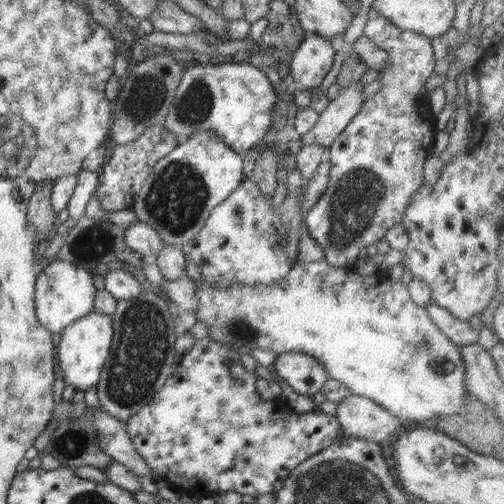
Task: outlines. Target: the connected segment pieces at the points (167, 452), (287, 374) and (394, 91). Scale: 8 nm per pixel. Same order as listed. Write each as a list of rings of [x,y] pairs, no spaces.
[[[210,336],[199,339],[179,361],[173,375],[166,379],[156,400],[127,420],[128,436],[151,471],[163,476],[181,494],[200,499],[216,491],[234,491],[255,497],[269,492],[275,494],[301,462],[342,438],[341,426],[335,415],[316,409],[306,413],[288,410],[282,426],[282,412],[278,406],[260,399],[256,391],[257,379],[256,374],[246,371],[242,365],[240,353]]]
[[[301,352],[279,354],[274,362],[274,370],[294,392],[310,396],[322,390],[323,384],[330,379],[319,360]]]
[[[375,8],[369,10],[363,34],[390,55],[388,66],[380,71],[379,81],[384,86],[371,99],[368,97],[362,110],[330,144],[330,180],[326,192],[303,218],[309,235],[324,252],[324,259],[338,268],[351,268],[362,248],[382,240],[389,228],[403,221],[412,195],[425,183],[424,163],[432,154],[435,139],[436,116],[429,109],[428,91],[424,90],[424,83],[433,76],[437,62],[433,46],[421,40],[421,34],[398,28]]]

